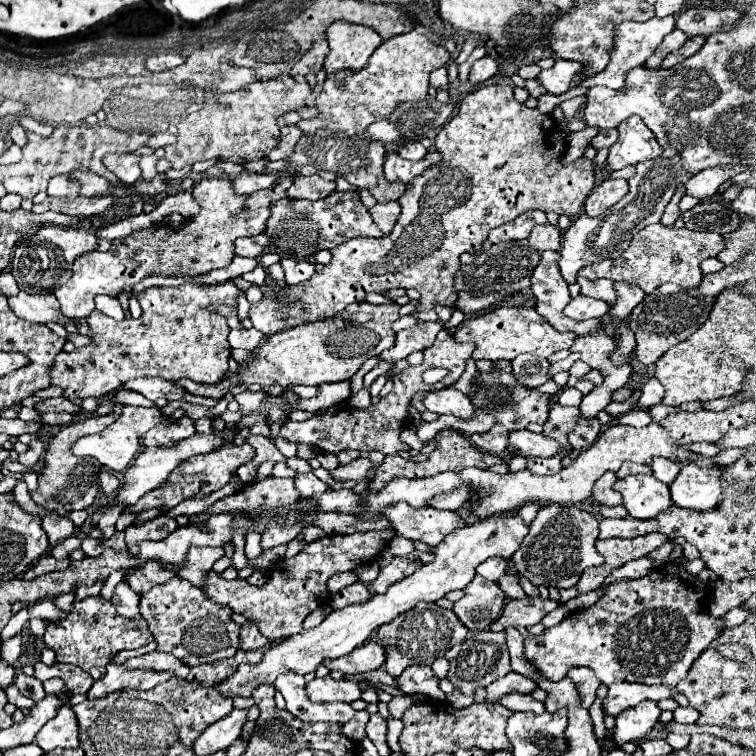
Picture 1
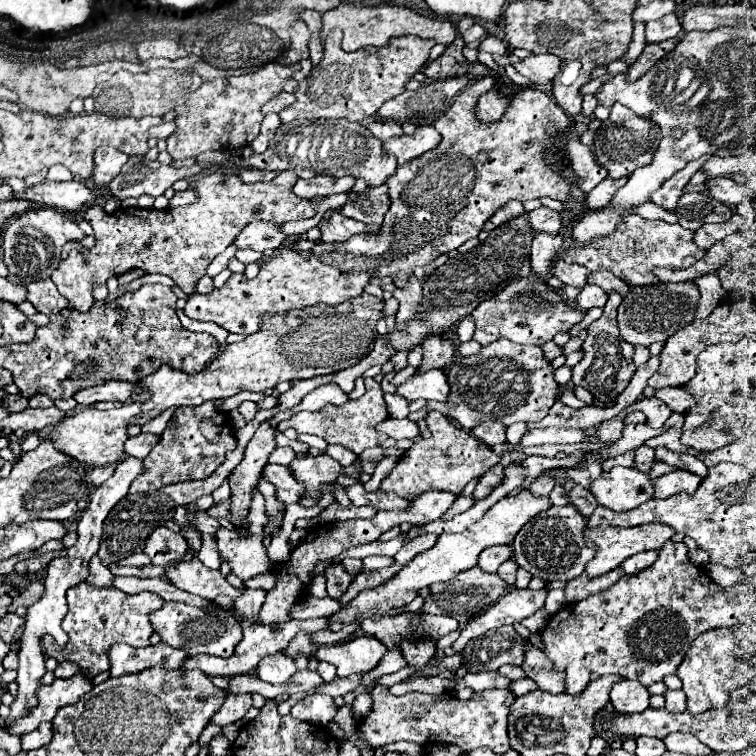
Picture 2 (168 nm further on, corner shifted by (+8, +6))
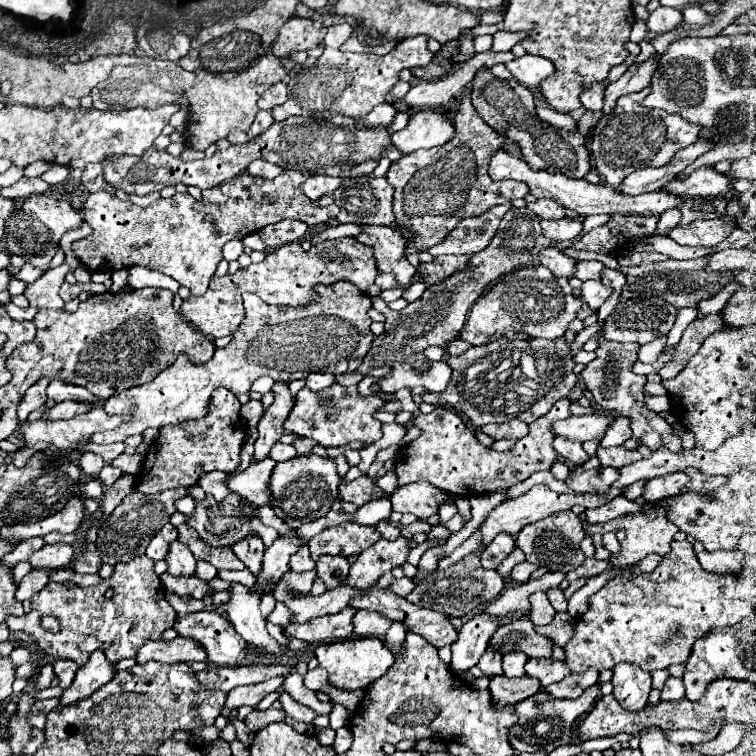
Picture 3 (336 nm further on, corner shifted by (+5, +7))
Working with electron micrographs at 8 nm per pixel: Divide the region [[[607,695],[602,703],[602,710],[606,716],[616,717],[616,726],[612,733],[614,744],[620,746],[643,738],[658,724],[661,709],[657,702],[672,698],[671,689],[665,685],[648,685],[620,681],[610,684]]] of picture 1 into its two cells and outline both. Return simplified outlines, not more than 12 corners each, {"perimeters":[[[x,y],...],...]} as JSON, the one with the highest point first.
{"perimeters":[[[620,681],[610,684],[602,703],[617,717],[645,700],[672,698],[665,685]],[[645,700],[616,717],[620,746],[643,738],[658,724],[661,709]]]}

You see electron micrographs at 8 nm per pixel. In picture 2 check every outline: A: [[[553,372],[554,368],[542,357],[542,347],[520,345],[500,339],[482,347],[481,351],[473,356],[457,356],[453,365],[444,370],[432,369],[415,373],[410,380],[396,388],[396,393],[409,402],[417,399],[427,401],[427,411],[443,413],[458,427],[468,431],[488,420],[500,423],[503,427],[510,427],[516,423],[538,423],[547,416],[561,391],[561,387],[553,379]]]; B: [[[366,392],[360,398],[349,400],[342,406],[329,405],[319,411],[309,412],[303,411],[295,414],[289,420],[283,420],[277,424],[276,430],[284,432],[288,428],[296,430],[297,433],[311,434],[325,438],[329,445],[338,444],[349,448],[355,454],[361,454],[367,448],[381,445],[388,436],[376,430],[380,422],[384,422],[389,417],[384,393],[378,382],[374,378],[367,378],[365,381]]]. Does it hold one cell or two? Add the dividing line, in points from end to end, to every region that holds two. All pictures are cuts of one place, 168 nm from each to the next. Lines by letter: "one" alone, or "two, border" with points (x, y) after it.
A: two, border (444, 370), (449, 387), (448, 397), (443, 401), (427, 401)
B: one

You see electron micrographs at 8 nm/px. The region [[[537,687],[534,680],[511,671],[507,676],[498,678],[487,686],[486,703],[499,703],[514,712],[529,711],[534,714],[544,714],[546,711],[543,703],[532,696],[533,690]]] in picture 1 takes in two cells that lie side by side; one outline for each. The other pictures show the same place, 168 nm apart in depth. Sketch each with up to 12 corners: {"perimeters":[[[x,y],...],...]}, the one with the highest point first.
{"perimeters":[[[511,671],[487,686],[486,703],[509,693],[532,694],[534,680]],[[509,693],[498,701],[514,712],[544,714],[532,694]]]}

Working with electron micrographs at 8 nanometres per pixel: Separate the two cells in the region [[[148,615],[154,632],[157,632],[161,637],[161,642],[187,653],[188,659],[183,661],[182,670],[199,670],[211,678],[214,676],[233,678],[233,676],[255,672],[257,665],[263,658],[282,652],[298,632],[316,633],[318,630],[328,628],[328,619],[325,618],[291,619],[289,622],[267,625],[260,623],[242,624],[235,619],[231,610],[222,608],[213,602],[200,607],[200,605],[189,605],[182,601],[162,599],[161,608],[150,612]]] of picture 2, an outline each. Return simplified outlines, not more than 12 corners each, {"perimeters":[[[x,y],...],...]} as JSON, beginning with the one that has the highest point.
{"perimeters":[[[162,599],[148,615],[188,656],[232,656],[243,624],[213,602]],[[325,618],[243,624],[232,656],[188,656],[182,670],[211,678],[255,672],[298,632],[327,628]]]}

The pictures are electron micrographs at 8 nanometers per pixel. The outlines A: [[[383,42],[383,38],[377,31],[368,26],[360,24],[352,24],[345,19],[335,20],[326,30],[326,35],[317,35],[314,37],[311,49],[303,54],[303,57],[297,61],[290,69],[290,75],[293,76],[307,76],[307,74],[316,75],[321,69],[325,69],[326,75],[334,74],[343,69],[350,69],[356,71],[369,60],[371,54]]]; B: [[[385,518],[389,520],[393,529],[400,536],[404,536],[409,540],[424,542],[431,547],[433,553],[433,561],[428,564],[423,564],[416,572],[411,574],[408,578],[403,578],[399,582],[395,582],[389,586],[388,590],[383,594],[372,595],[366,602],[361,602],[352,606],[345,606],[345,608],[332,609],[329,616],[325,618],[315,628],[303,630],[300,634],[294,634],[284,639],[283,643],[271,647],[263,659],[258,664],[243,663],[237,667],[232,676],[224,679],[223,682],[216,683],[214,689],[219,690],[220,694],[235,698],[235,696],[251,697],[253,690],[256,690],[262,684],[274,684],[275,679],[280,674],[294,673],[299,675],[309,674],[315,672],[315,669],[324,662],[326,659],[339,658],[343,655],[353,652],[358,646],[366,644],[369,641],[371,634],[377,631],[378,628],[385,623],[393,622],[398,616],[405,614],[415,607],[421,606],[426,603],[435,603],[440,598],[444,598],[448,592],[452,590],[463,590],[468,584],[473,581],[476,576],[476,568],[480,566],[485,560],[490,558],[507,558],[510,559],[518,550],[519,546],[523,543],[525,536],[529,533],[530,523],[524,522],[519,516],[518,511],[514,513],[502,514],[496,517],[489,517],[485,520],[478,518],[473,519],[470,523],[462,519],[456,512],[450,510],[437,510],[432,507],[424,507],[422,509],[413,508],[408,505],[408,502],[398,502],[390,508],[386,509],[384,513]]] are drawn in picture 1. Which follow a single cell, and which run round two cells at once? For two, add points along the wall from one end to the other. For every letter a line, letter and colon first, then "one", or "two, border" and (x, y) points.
A: two, border (326, 35), (329, 51), (324, 57), (323, 68)
B: two, border (469, 523), (449, 533), (432, 549)

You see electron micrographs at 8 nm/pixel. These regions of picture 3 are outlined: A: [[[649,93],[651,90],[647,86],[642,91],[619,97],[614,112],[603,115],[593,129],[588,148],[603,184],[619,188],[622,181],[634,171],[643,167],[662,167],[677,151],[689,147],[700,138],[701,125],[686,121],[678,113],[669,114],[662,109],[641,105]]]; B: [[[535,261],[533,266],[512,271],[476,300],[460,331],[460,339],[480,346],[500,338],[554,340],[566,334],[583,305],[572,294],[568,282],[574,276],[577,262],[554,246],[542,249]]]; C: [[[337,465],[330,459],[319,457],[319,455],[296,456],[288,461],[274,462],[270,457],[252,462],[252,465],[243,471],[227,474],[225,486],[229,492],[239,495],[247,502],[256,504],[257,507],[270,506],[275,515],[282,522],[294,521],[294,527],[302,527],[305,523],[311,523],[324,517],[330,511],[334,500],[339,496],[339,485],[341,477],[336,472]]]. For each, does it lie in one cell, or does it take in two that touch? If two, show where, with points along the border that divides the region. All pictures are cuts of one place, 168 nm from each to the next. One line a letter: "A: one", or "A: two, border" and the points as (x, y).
A: one
B: two, border (535, 262), (546, 266), (554, 274), (565, 276), (568, 279)
C: two, border (276, 462), (271, 470), (267, 487), (270, 493), (270, 505)

